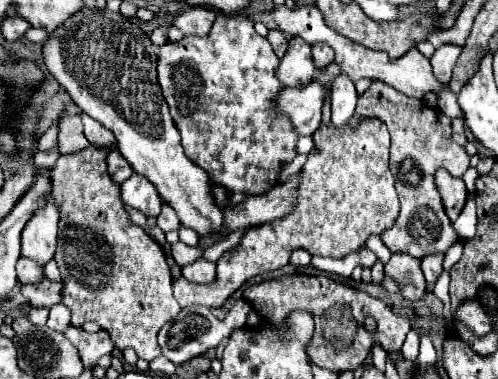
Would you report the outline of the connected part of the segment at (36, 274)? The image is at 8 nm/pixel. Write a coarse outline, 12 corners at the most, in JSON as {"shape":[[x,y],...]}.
{"shape":[[18,260],[18,282],[38,282],[44,276],[34,260]]}

